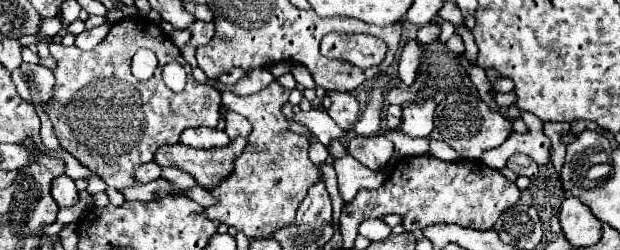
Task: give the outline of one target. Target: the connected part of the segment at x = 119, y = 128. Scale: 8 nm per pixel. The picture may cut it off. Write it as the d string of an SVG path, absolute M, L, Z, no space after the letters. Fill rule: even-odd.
M130 17L114 23L106 39L90 53L80 51L76 45L66 47L54 41L48 43L48 49L58 61L54 71L54 97L46 105L46 113L54 123L54 133L62 149L100 175L108 187L124 189L136 185L132 179L134 169L152 161L160 145L178 143L184 129L218 125L218 109L222 105L220 93L192 77L192 67L186 63L180 49L176 55L176 45L170 37L148 19ZM140 47L154 51L160 61L154 77L144 81L144 85L130 73L130 61ZM176 59L188 73L188 83L182 93L172 93L160 77L162 67Z

